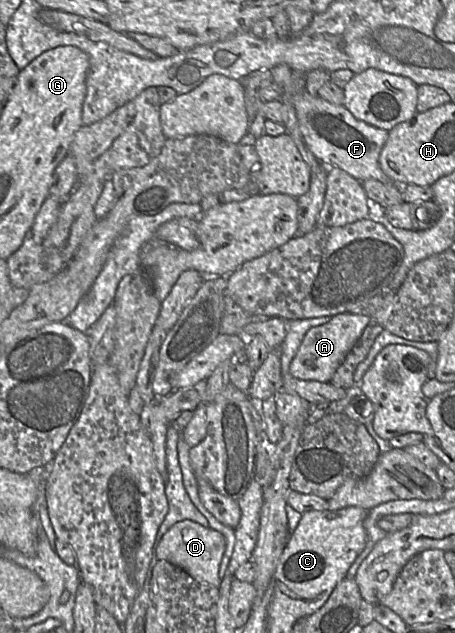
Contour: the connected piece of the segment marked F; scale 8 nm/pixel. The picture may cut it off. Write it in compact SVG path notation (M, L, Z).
M306 89L298 92L292 102L304 141L322 165L340 168L359 181L393 182L379 164L388 131L356 119L344 105L333 105L319 96L310 95Z

